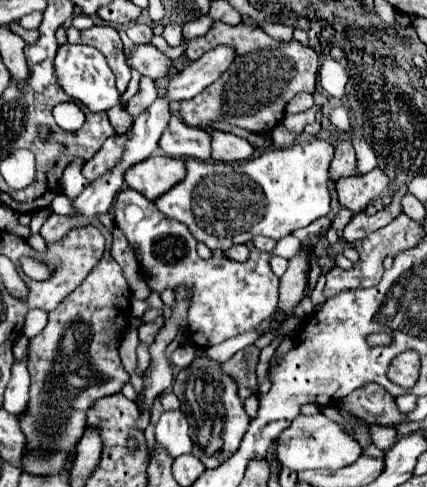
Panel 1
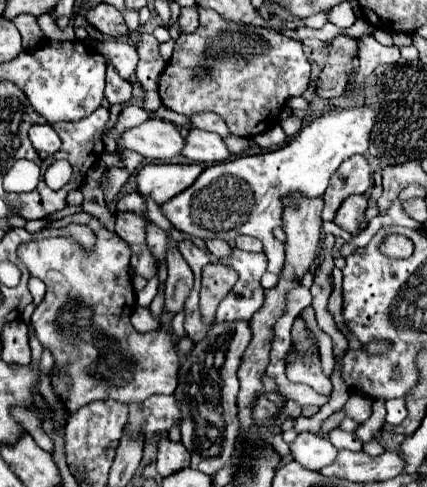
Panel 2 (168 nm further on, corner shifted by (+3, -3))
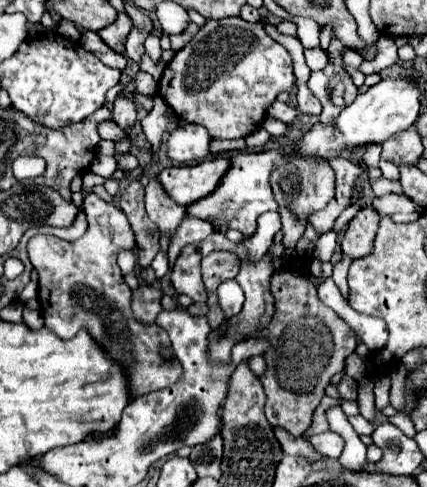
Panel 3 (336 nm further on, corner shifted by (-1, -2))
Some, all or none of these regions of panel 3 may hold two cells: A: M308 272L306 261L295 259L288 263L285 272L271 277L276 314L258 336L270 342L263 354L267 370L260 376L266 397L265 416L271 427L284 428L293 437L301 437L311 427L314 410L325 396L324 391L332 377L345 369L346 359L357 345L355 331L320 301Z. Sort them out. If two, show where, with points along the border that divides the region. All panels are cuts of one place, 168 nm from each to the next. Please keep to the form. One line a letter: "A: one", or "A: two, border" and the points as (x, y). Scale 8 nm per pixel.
A: one

